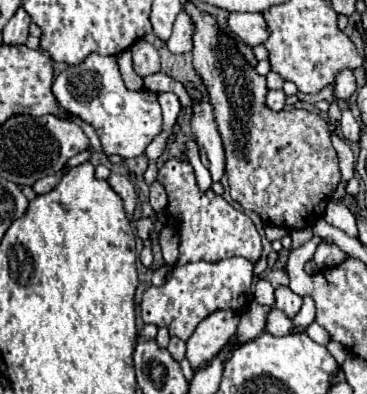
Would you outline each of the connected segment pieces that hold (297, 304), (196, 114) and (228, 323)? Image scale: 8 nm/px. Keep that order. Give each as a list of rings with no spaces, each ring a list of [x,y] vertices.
[[[288,286],[276,288],[276,308],[284,312],[288,318],[294,318],[296,312],[302,308],[302,296],[294,294]]]
[[[198,104],[192,108],[192,120],[190,120],[190,130],[200,146],[200,158],[202,164],[210,170],[212,180],[220,182],[226,166],[224,158],[224,146],[220,140],[220,132],[214,120],[214,110],[212,106]]]
[[[216,310],[206,316],[188,338],[186,358],[194,370],[204,368],[236,332],[240,316],[232,310]]]

